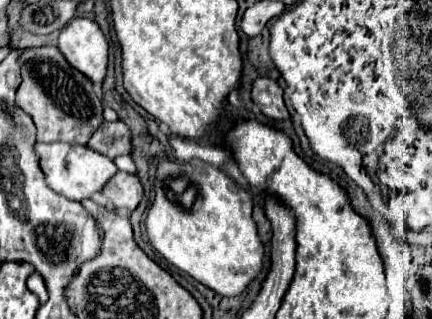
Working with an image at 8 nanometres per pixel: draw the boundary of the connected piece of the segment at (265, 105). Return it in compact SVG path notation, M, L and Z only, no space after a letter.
M257 77L253 81L251 99L265 117L275 119L275 121L289 119L289 111L283 103L283 89L279 87L277 81L273 81L269 77Z

